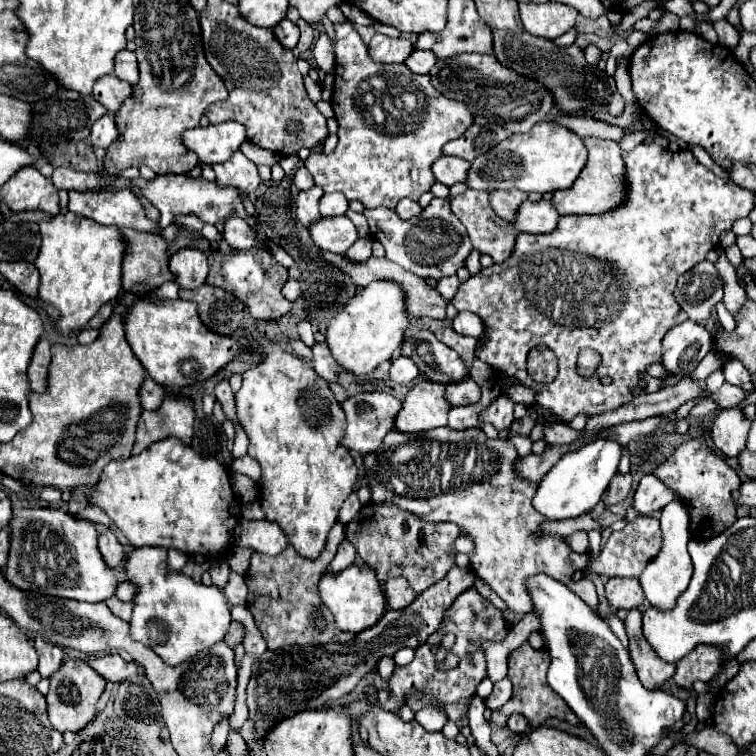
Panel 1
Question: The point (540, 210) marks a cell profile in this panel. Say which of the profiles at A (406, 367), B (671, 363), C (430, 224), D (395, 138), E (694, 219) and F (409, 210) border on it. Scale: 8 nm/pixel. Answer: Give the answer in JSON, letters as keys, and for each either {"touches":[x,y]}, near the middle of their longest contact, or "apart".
{"A":"apart","B":"apart","C":"apart","D":"apart","E":{"touches":[541,233]},"F":"apart"}

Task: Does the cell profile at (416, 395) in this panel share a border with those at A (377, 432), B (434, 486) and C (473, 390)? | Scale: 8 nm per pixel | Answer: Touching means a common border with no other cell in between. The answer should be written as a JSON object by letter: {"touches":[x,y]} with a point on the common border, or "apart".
{"A":{"touches":[397,415]},"B":{"touches":[420,431]},"C":{"touches":[446,398]}}

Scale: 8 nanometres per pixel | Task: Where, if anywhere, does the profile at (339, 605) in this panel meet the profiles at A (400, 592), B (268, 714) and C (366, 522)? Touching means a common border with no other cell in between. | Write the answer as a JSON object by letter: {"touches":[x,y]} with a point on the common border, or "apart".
{"A":{"touches":[386,595]},"B":{"touches":[373,625]},"C":{"touches":[375,572]}}

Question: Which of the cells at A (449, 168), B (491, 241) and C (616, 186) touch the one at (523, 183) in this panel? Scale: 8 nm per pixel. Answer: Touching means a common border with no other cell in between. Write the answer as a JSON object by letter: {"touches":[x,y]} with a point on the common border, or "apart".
{"A":{"touches":[466,172]},"B":{"touches":[479,190]},"C":{"touches":[580,170]}}

